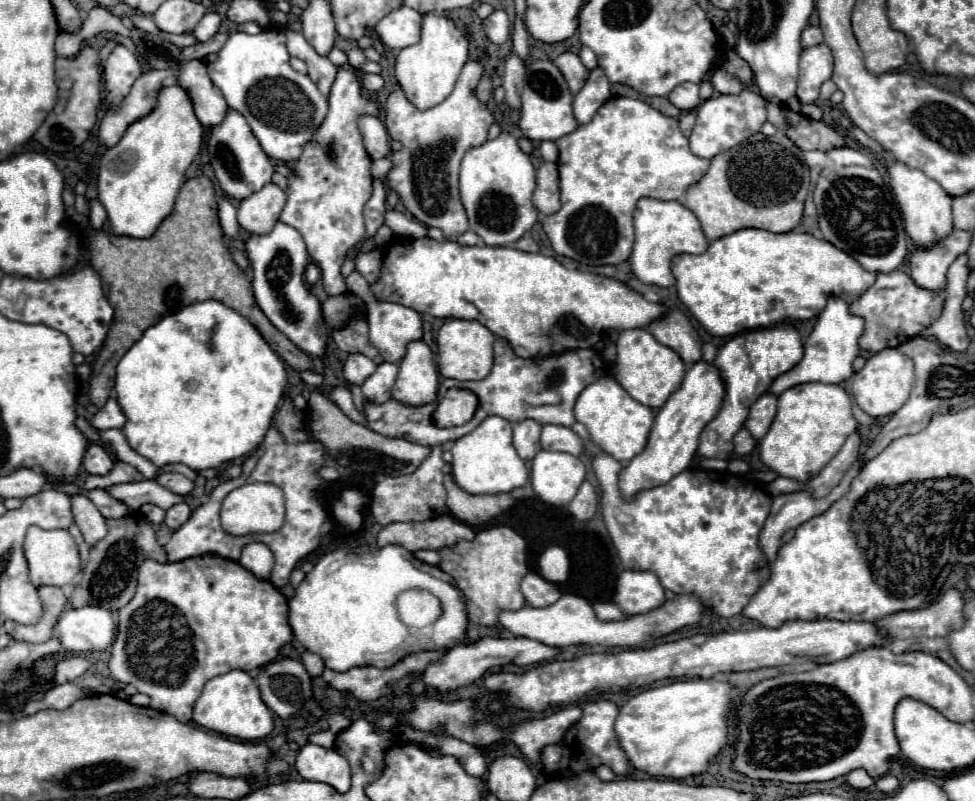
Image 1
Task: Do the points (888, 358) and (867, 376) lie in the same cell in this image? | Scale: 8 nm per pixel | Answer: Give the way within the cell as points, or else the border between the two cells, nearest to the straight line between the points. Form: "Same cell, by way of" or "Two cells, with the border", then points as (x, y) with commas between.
Same cell, by way of (867, 369)

